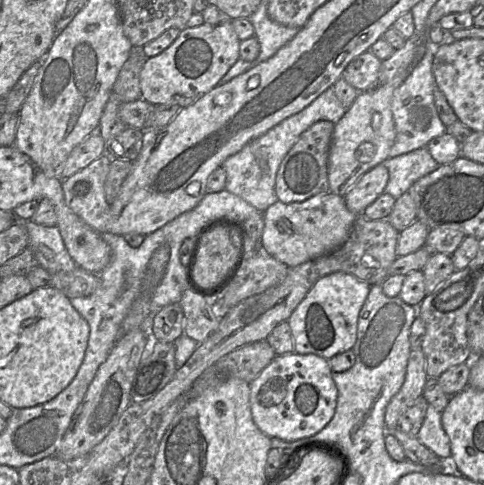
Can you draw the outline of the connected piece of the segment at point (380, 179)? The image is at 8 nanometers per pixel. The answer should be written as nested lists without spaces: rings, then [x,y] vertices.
[[[382,164],[372,168],[350,188],[344,196],[347,209],[359,216],[380,195],[388,182],[388,170]]]

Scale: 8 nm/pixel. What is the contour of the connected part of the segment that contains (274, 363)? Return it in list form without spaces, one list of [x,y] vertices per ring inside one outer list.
[[[315,354],[277,355],[250,383],[254,423],[270,438],[294,441],[315,435],[335,413],[338,391],[328,360]]]

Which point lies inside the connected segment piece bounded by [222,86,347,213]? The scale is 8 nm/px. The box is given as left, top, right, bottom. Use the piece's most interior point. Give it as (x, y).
(250, 173)

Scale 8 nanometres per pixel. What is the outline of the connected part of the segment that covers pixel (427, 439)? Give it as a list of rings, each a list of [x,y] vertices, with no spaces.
[[[428,404],[417,439],[439,458],[451,457],[450,440],[441,423],[441,412]]]

